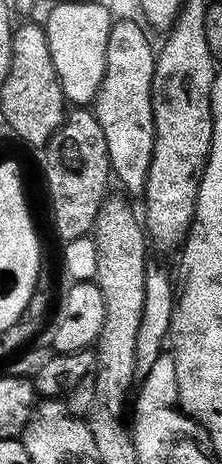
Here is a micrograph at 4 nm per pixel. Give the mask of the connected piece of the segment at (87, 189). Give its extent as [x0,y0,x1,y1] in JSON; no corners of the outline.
[40,106,111,242]

